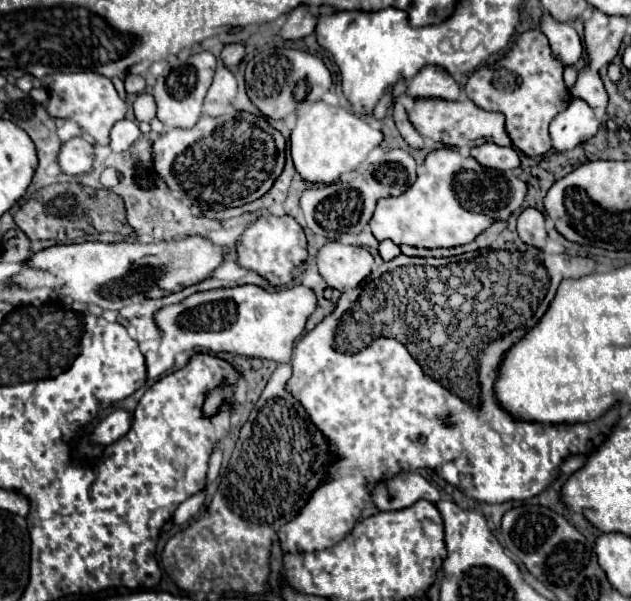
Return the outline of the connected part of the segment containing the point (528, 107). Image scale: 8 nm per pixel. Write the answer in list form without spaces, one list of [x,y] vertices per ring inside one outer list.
[[[525,31],[519,35],[515,47],[493,65],[479,67],[465,85],[467,97],[485,111],[499,111],[505,115],[505,129],[513,147],[527,157],[541,157],[551,149],[549,123],[571,101],[563,83],[563,63],[553,55],[549,41],[541,31]]]

